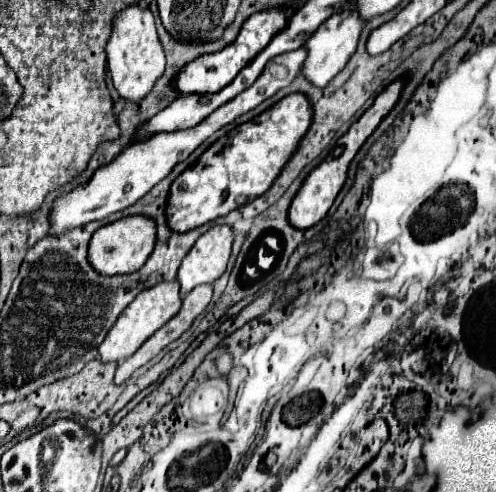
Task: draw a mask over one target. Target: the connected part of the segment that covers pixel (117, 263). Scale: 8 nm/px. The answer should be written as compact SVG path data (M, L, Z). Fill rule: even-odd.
M132 214L94 232L90 240L88 260L94 270L102 274L130 274L144 266L148 254L152 254L152 246L156 246L156 222L152 222L152 218L144 218L142 214Z

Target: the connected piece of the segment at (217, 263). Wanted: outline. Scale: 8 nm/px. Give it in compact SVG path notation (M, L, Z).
M212 226L208 232L204 232L192 250L184 256L182 266L178 270L178 284L180 284L180 296L184 298L192 288L200 284L212 284L216 282L230 258L232 250L232 230L230 226Z

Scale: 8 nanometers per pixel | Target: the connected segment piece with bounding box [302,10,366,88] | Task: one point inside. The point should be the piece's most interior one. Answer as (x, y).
(332, 45)

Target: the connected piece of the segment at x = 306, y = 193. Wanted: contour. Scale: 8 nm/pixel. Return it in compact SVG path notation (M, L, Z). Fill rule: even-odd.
M406 76L394 80L390 86L386 86L386 88L376 96L374 104L350 126L350 130L340 138L340 142L336 142L336 146L332 148L332 152L308 174L308 178L304 180L302 188L300 188L298 194L294 196L294 202L290 204L290 210L288 210L288 218L290 218L290 224L292 224L292 226L304 230L304 228L314 226L316 222L320 222L320 220L328 214L330 206L334 204L338 192L342 190L342 186L344 186L344 182L346 182L350 162L354 160L354 156L358 154L358 150L364 146L364 142L368 140L368 136L378 128L378 124L380 124L380 122L388 116L388 112L394 108L394 104L398 102L398 98L400 98L404 86L406 86Z

